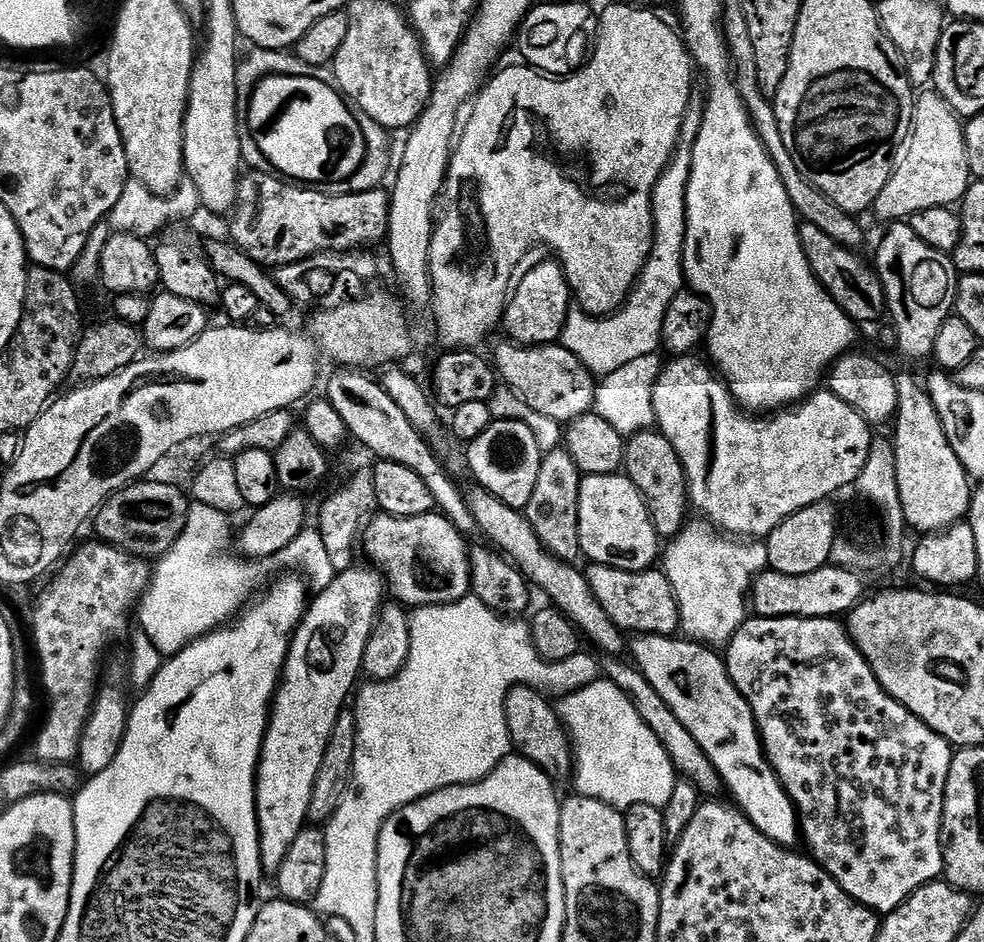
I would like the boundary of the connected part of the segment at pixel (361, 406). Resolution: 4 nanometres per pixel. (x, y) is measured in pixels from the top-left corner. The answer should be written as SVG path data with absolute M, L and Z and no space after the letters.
M336 370L326 382L325 399L336 410L346 426L347 433L360 442L376 458L394 462L418 474L427 489L430 490L435 507L445 516L447 521L455 527L458 533L470 538L477 533L473 515L468 511L468 504L463 491L460 492L449 476L442 472L443 465L419 432L407 421L406 417L390 414L381 404L383 395L379 387L374 385L358 372L350 370Z

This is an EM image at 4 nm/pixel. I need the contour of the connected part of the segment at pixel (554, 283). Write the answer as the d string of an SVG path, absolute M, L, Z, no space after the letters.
M547 259L534 265L520 281L515 281L502 309L502 328L504 324L504 332L508 335L505 337L521 346L551 344L562 330L562 315L556 309L556 300L569 299L570 293L563 269L555 259Z

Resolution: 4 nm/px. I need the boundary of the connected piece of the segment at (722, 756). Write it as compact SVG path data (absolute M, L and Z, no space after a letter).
M648 635L635 637L629 643L628 652L632 654L631 661L640 666L640 671L648 683L661 696L678 722L688 730L688 733L698 746L704 751L713 768L720 777L721 785L730 792L733 805L751 821L761 836L767 838L779 847L790 848L798 840L798 814L792 805L792 800L784 792L776 773L772 771L767 757L764 755L763 745L760 743L756 719L750 710L749 703L742 698L728 676L720 654L709 645L692 641L687 638L671 636Z

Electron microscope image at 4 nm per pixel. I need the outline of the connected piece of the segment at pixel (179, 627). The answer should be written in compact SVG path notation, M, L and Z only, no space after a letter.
M193 503L185 514L185 526L180 536L174 543L169 544L159 557L160 565L157 568L155 565L148 581L148 589L141 596L138 605L140 628L133 627L126 640L130 650L128 674L136 690L147 688L161 668L164 658L177 656L193 640L223 628L253 596L257 595L259 588L256 587L264 580L265 565L224 553L228 548L228 520L229 517L225 513L211 509L210 506Z

